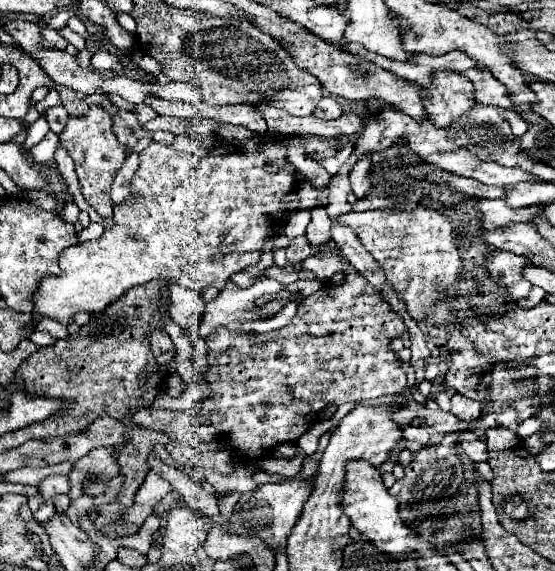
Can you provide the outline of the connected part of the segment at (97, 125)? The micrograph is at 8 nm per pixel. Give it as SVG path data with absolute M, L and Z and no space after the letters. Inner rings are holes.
M92 107L84 117L70 117L66 129L60 135L60 143L74 159L76 173L82 185L82 195L100 217L110 219L114 207L110 199L110 185L126 159L126 149L116 141L116 135L112 133L112 117L100 107Z

